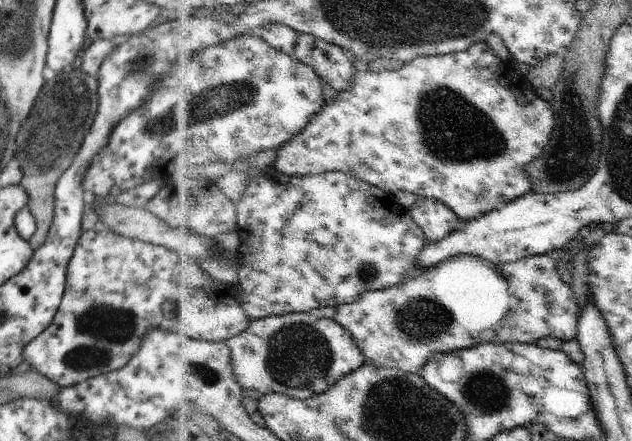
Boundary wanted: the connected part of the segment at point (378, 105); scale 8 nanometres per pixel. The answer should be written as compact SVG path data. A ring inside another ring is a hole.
M487 41L476 43L464 52L455 52L438 56L419 56L412 62L406 63L398 70L357 71L351 89L339 92L338 96L328 102L325 109L319 112L296 138L288 141L287 145L279 148L275 167L283 173L292 176L310 176L323 172L342 171L353 174L362 180L368 181L377 187L389 190L394 194L397 191L410 191L421 198L440 199L444 204L453 208L463 222L476 220L483 214L502 208L512 201L523 197L527 192L533 193L534 183L526 172L526 165L535 161L548 147L556 131L557 114L552 101L543 99L525 74L525 71L513 60L507 61L498 56L494 47Z

